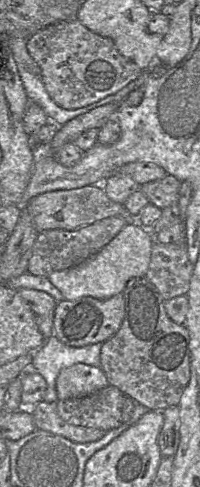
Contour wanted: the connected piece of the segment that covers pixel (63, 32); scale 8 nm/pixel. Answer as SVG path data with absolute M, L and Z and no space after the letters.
M78 20L60 21L41 29L28 38L27 50L40 69L40 78L50 97L67 110L117 93L143 71L118 51L112 39L90 31Z

